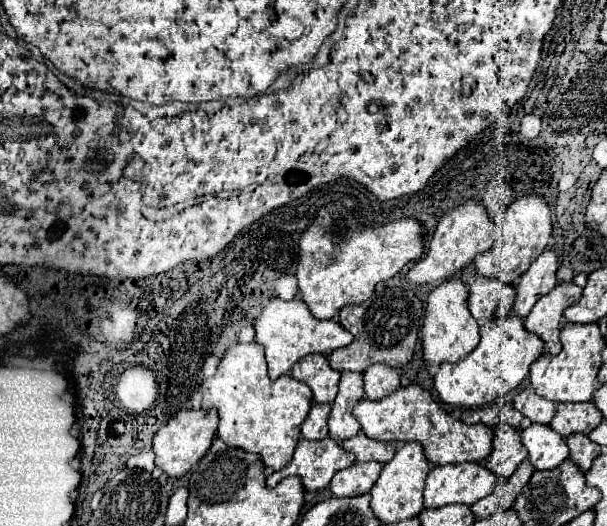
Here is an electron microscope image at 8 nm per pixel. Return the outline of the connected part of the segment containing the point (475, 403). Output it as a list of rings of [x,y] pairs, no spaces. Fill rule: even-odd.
[[[519,316],[481,320],[479,332],[481,340],[467,358],[455,364],[439,366],[439,372],[435,374],[433,382],[441,402],[465,408],[479,408],[483,404],[491,404],[509,390],[517,388],[521,380],[529,374],[529,366],[543,354],[543,340],[537,334],[525,330]]]

